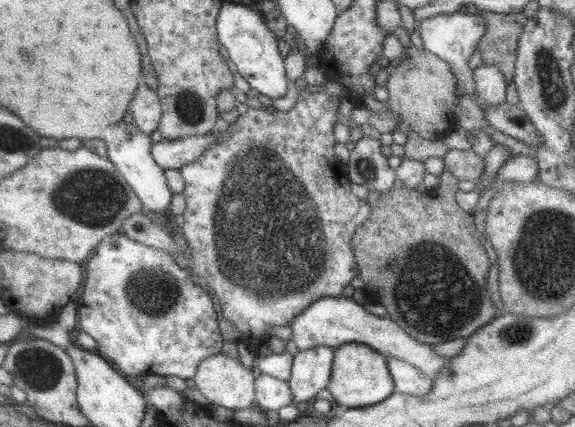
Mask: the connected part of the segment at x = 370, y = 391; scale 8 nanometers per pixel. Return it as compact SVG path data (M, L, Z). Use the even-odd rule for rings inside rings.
M344 344L333 350L332 370L326 389L336 404L343 408L360 408L382 402L394 393L394 382L388 372L385 358L360 344Z

